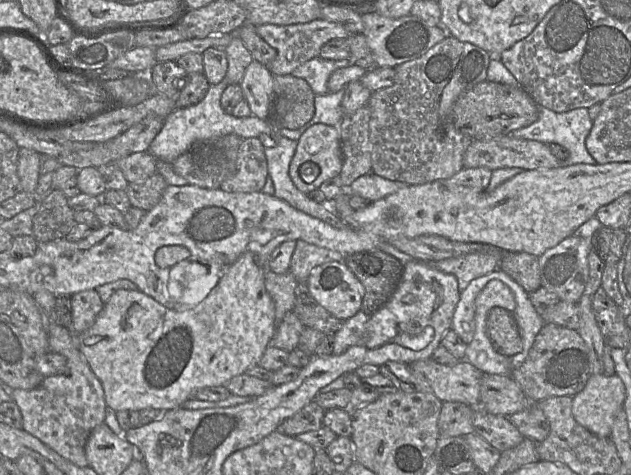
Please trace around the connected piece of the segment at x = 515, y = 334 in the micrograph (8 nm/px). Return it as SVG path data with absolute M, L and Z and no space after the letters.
M502 307L491 308L486 316L487 336L494 350L514 356L523 349L523 340L514 315Z

